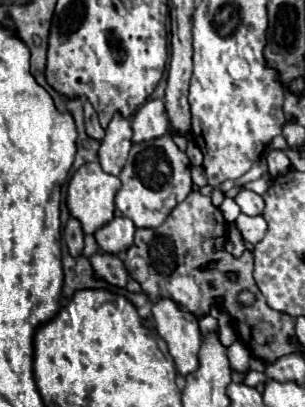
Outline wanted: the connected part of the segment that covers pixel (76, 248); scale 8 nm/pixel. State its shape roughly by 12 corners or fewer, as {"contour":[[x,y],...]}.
{"contour":[[76,218],[64,228],[64,242],[72,258],[82,254],[84,232]]}

